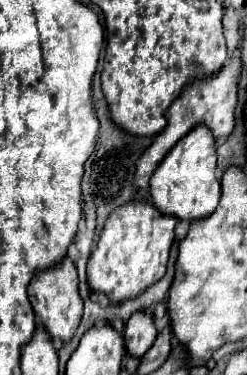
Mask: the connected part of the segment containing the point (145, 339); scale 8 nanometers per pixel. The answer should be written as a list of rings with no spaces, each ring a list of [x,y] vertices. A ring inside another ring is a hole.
[[[146,309],[136,311],[124,327],[124,343],[130,355],[142,357],[148,349],[150,343],[154,343],[156,335],[156,325],[154,325],[154,313],[148,313]]]

